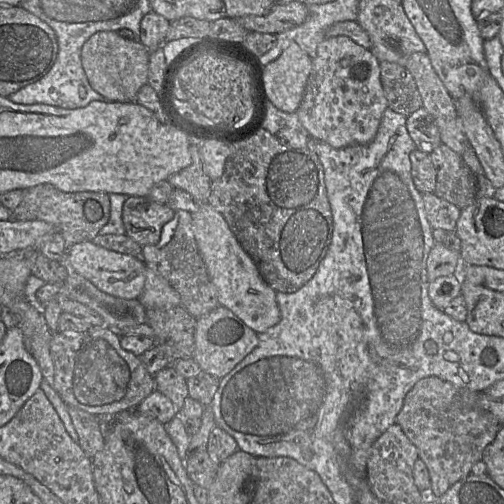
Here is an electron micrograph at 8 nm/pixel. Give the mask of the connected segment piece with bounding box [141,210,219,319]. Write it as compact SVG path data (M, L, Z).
M175 211L172 220L163 226L159 242L142 247L141 258L146 267L163 277L178 292L180 306L195 319L207 315L219 306L217 289L209 279L197 247L190 212Z

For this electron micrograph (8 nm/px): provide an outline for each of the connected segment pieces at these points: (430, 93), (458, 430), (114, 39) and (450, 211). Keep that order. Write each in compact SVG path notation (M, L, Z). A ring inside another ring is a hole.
M413 53L405 68L416 83L423 107L432 115L439 128L442 143L461 155L471 146L462 129L454 100L435 72L428 53Z
M437 376L420 379L406 394L403 406L396 417L409 440L416 446L419 458L426 464L431 480L431 496L439 497L454 483L471 473L472 466L482 459L487 445L494 441L502 424L489 411L479 405L481 392L456 387Z
M99 31L83 44L81 62L91 87L108 102L134 102L140 88L148 83L149 53L139 40L125 39L117 31Z
M434 192L423 193L422 200L426 219L432 229L439 228L445 231L454 231L456 229L461 209L438 197Z

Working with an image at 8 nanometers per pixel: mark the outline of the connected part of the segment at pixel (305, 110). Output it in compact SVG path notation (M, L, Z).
M347 36L326 38L317 47L306 89L296 113L307 135L334 148L371 143L388 102L381 84L380 61Z

